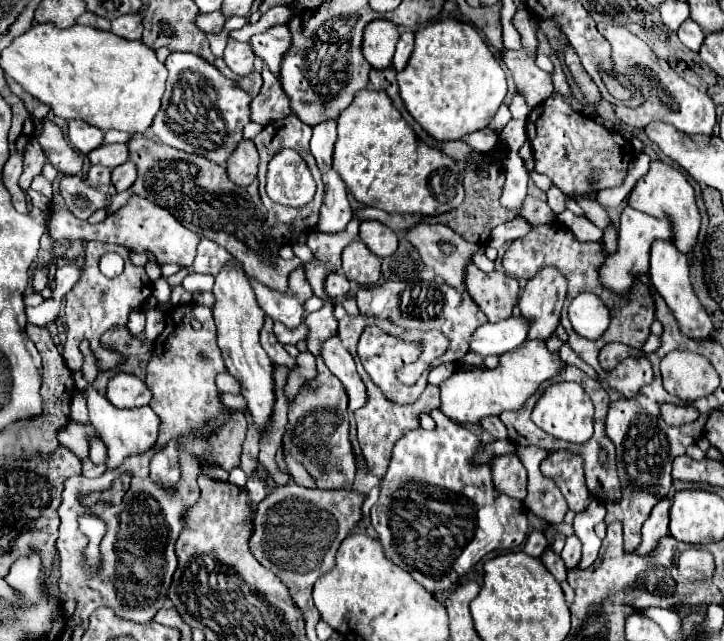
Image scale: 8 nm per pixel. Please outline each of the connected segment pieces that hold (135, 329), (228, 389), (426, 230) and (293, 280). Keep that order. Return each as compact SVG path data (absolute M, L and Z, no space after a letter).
M132 311L130 313L130 319L128 319L128 329L136 335L140 335L144 331L144 325L146 325L146 317L144 317L144 311Z
M221 372L216 376L216 385L221 392L240 394L239 383L227 372Z
M418 223L418 225L410 227L410 229L406 229L404 237L418 249L424 265L426 267L432 265L432 269L436 271L436 275L444 283L448 283L448 285L452 285L452 287L456 287L460 291L466 291L466 287L464 287L464 267L470 263L470 255L476 249L480 249L478 245L468 243L456 231L452 231L450 227L446 227L442 223L434 223L434 225L430 225L430 223Z
M298 267L294 273L298 273L298 275L290 275L290 291L294 297L298 297L300 303L304 303L313 296L313 291L310 289L310 283L306 281L302 267Z

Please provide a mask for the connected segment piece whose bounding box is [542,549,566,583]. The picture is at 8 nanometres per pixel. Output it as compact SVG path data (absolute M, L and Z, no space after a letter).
M548 549L544 555L542 555L542 563L546 565L546 569L556 577L556 581L566 581L566 567L560 559L560 555L556 555L552 549Z

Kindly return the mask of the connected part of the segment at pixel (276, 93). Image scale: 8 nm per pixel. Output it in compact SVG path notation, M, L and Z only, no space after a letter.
M264 67L262 71L264 77L264 85L260 95L252 101L252 115L250 119L254 123L260 125L268 125L276 119L284 119L290 115L290 103L288 103L288 95L284 95L280 81L276 79L276 75L272 75L272 71L268 67Z

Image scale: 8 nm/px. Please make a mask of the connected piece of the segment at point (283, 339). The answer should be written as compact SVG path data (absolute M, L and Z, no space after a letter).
M274 323L274 333L280 339L280 343L290 343L290 345L296 345L300 339L306 339L308 337L306 325L288 329L288 327L284 327L284 323Z

